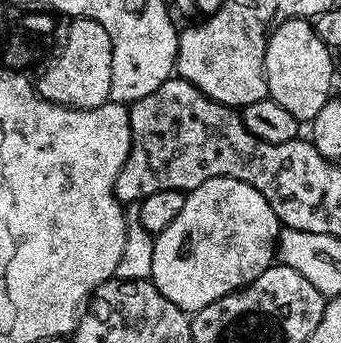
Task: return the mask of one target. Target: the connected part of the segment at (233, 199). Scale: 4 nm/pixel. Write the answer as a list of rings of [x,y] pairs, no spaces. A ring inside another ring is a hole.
[[[210,178],[185,195],[178,218],[155,237],[150,279],[174,306],[195,314],[272,267],[281,227],[270,202],[254,186],[238,178]]]

